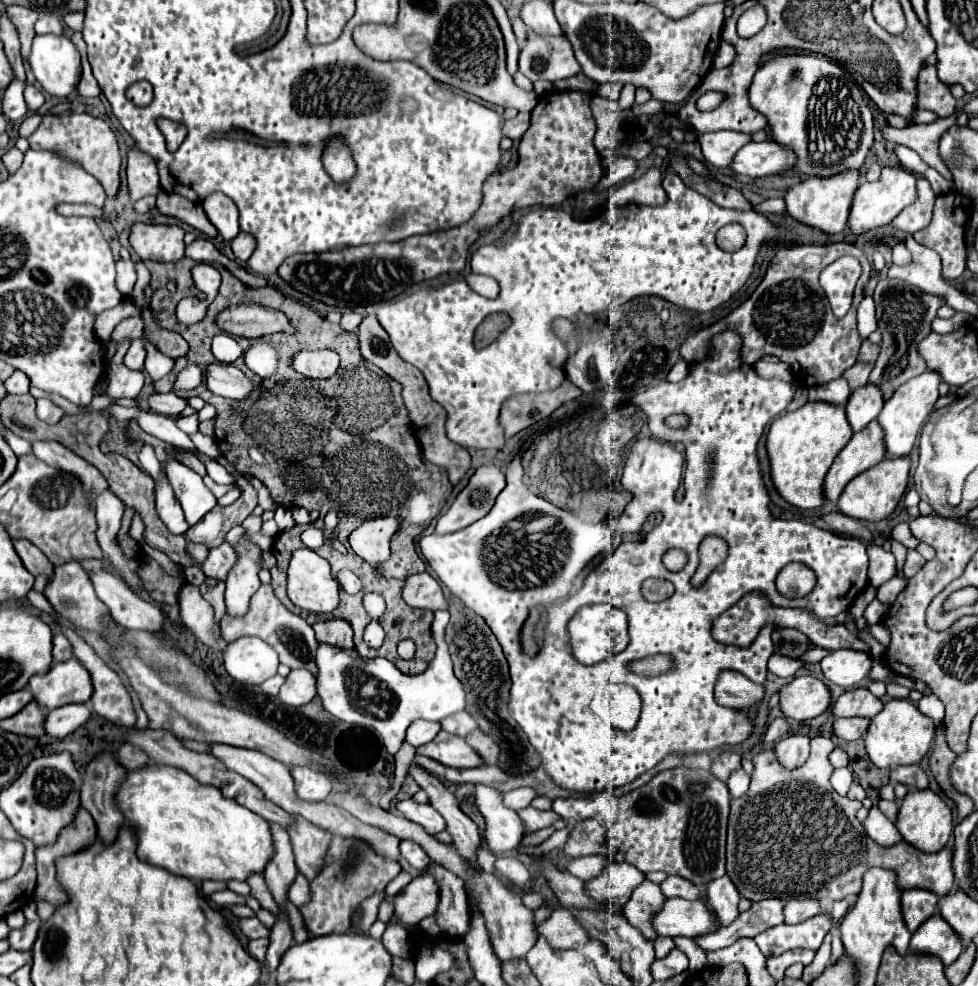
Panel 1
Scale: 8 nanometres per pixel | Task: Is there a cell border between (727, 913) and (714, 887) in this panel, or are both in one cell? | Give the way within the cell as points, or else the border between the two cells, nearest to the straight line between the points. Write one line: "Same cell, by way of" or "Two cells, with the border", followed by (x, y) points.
Same cell, by way of (727, 912), (720, 900)

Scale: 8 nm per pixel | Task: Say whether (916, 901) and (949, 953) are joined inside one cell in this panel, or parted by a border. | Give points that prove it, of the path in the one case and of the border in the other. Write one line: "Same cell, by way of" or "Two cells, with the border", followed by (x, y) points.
Two cells, with the border (912, 933), (915, 933), (916, 929), (919, 929), (920, 925), (924, 924), (924, 921), (931, 919), (938, 912)

